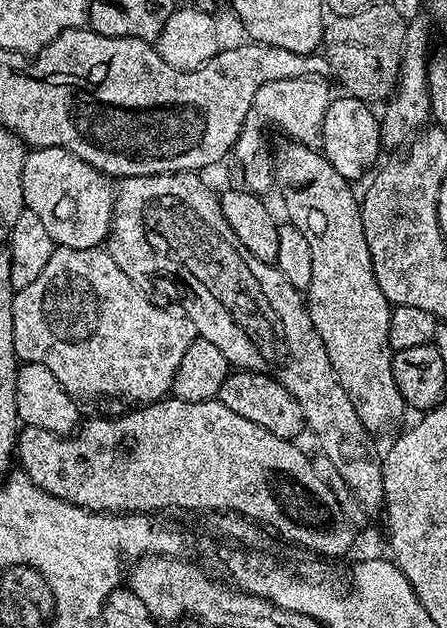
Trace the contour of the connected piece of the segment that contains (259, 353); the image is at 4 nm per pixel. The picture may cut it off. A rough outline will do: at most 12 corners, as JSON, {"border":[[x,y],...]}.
{"border":[[198,172],[122,178],[105,242],[228,366],[301,407],[360,507],[381,449],[304,294]]}

